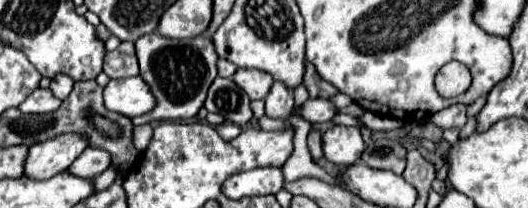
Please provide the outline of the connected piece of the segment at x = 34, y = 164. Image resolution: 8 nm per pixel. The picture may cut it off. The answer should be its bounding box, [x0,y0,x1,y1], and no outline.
[25,133,89,179]

